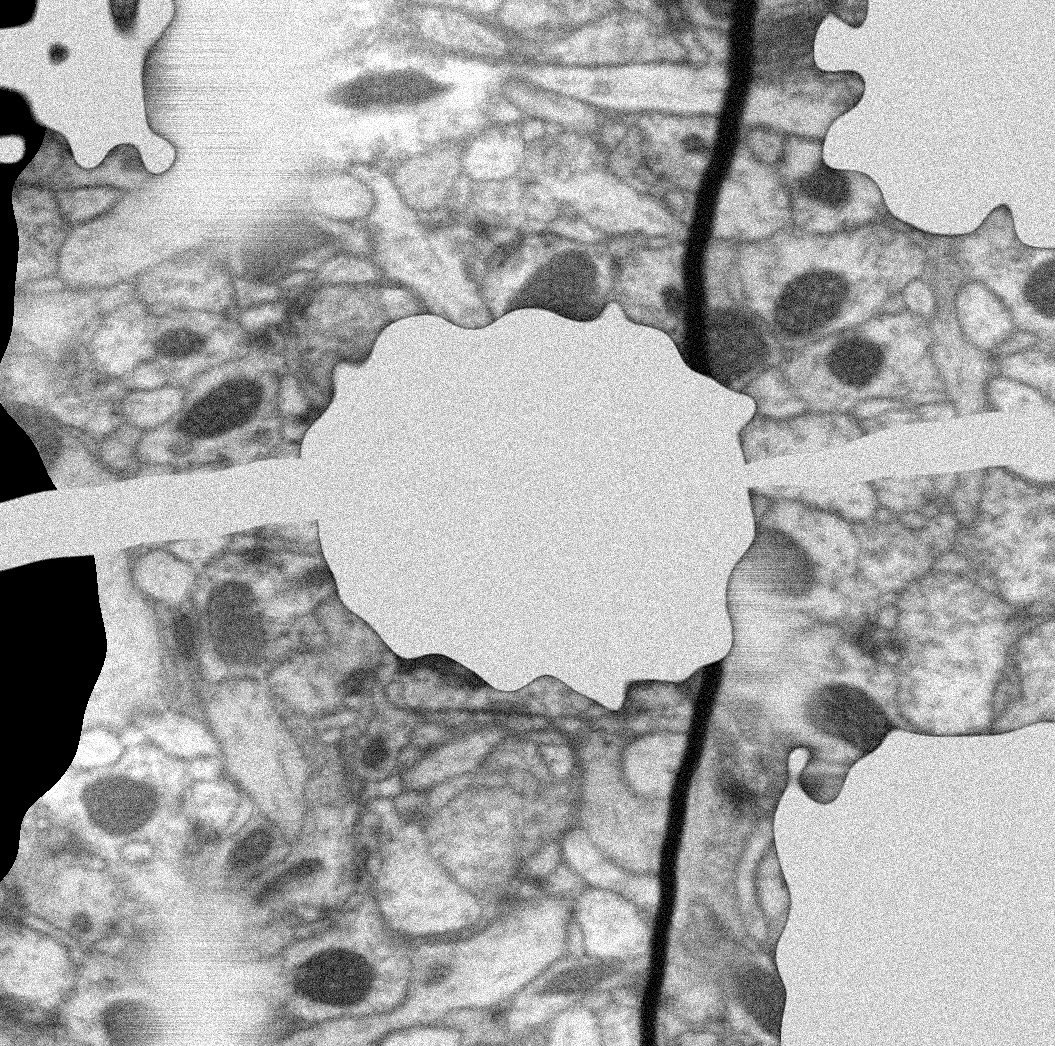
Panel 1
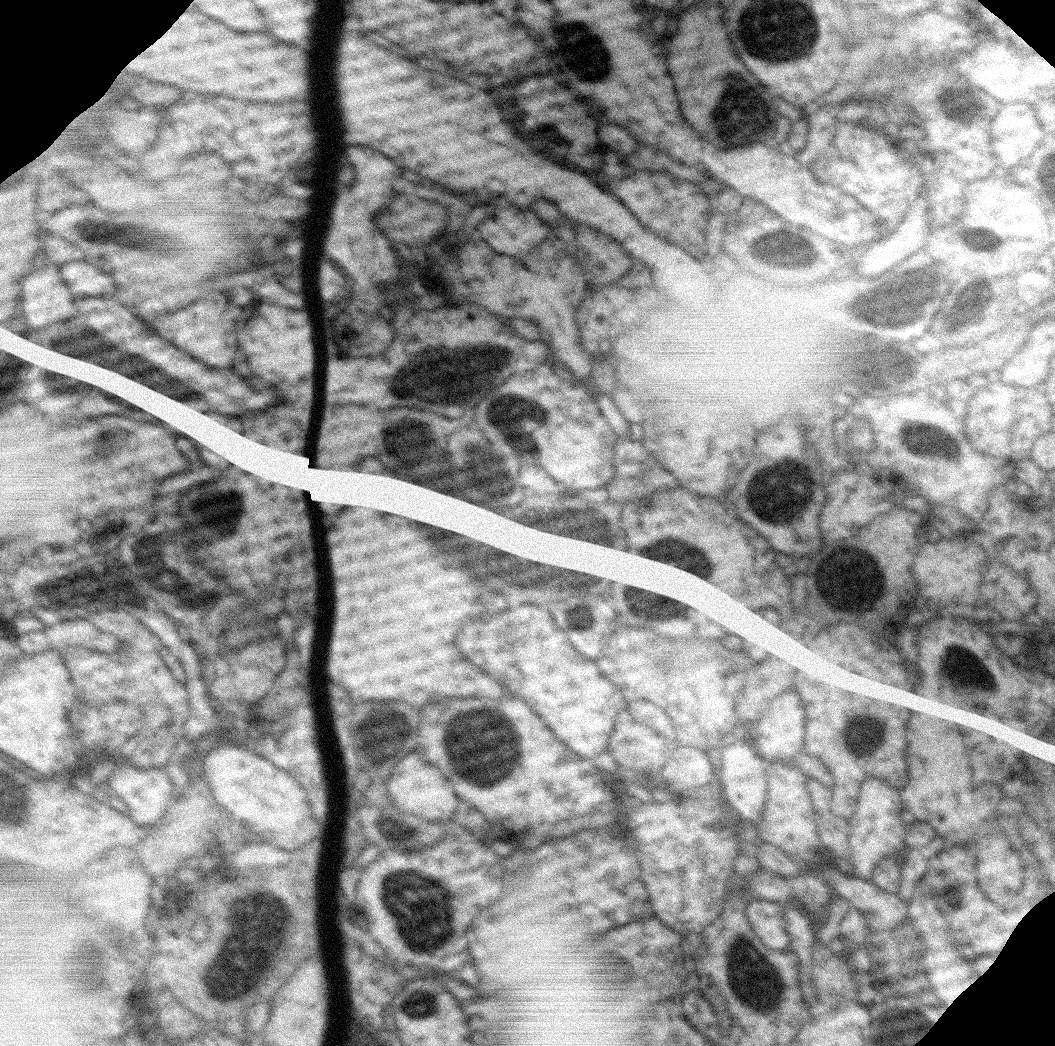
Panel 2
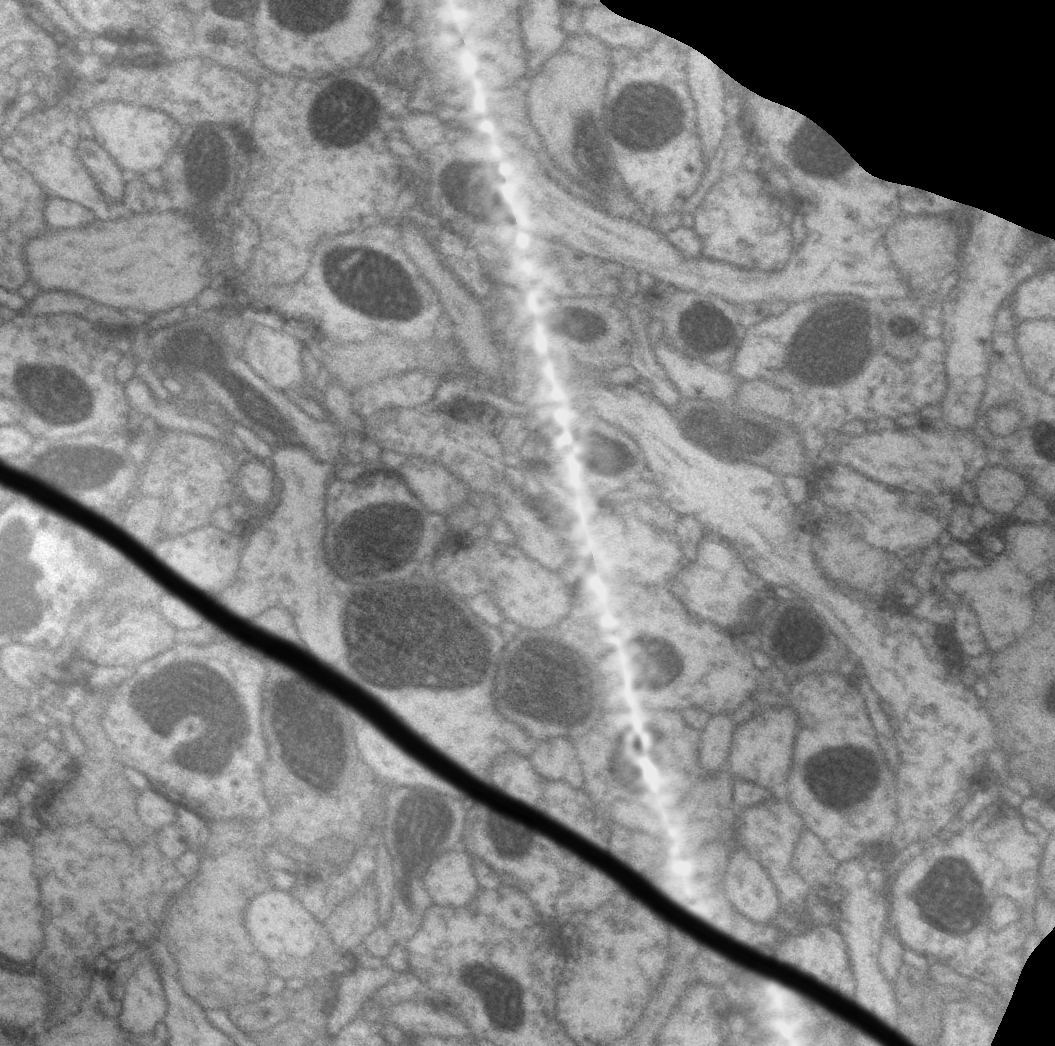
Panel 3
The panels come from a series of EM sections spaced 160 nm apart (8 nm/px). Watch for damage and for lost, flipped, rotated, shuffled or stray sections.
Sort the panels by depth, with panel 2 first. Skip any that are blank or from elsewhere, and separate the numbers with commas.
2, 1, 3

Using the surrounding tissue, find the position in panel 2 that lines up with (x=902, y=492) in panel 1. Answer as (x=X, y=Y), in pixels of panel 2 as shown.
(x=638, y=754)

